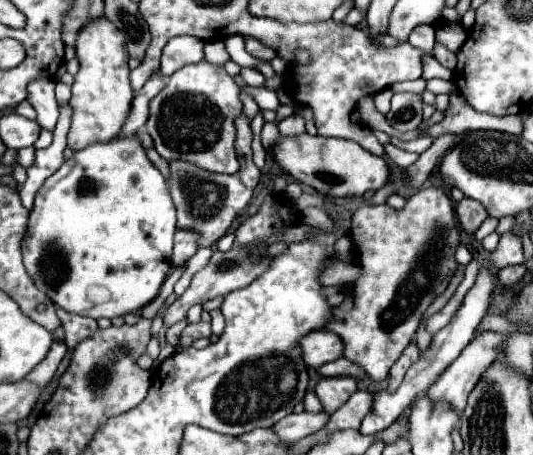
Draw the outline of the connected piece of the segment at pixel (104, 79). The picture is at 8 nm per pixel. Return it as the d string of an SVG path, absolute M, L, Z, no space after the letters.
M95 18L81 28L75 40L75 54L81 68L75 76L73 96L69 100L73 118L67 146L77 152L95 142L109 142L117 136L121 122L125 122L125 114L129 112L133 90L129 84L129 54L125 48L125 38L109 18Z

